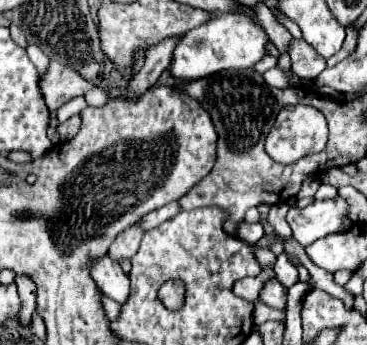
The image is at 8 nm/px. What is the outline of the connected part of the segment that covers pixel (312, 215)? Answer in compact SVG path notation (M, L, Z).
M341 195L325 201L313 201L303 211L295 209L295 199L289 199L289 205L291 209L287 219L295 239L303 247L311 245L313 241L329 233L339 233L349 215L349 203Z

